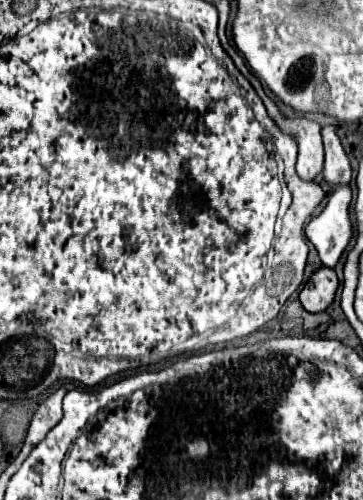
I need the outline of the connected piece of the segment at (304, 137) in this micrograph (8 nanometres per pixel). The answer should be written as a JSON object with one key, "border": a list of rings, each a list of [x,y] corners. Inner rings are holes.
{"border":[[[220,40],[224,50],[230,54],[230,58],[234,60],[236,68],[248,78],[248,82],[254,86],[254,90],[258,92],[258,96],[262,98],[270,118],[282,128],[288,130],[296,136],[298,142],[298,162],[296,162],[296,172],[300,178],[304,180],[314,180],[324,166],[324,150],[322,150],[322,138],[320,138],[320,124],[308,118],[288,118],[282,114],[282,110],[276,106],[274,100],[268,98],[268,94],[264,92],[260,80],[250,72],[250,68],[246,66],[244,58],[240,56],[240,52],[230,44],[230,40]]]}

